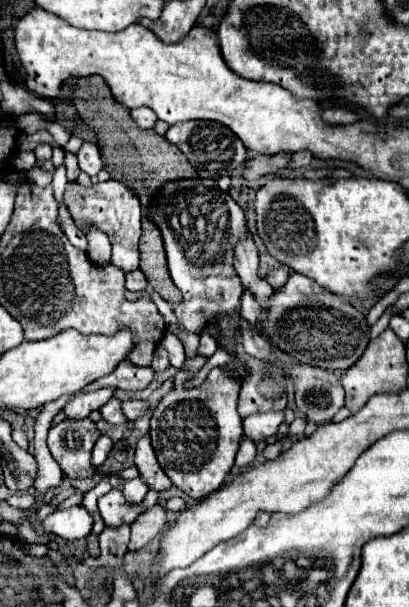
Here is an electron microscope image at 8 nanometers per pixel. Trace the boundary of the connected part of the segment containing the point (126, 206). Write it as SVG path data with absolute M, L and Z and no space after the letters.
M115 179L105 181L105 183L95 183L93 187L81 187L81 185L69 183L67 191L65 191L65 205L69 207L69 213L73 215L75 223L87 221L89 225L95 225L109 235L111 245L113 245L113 255L111 255L113 265L117 265L125 273L139 269L137 243L141 237L143 213L141 213L139 197L127 185L123 185Z

